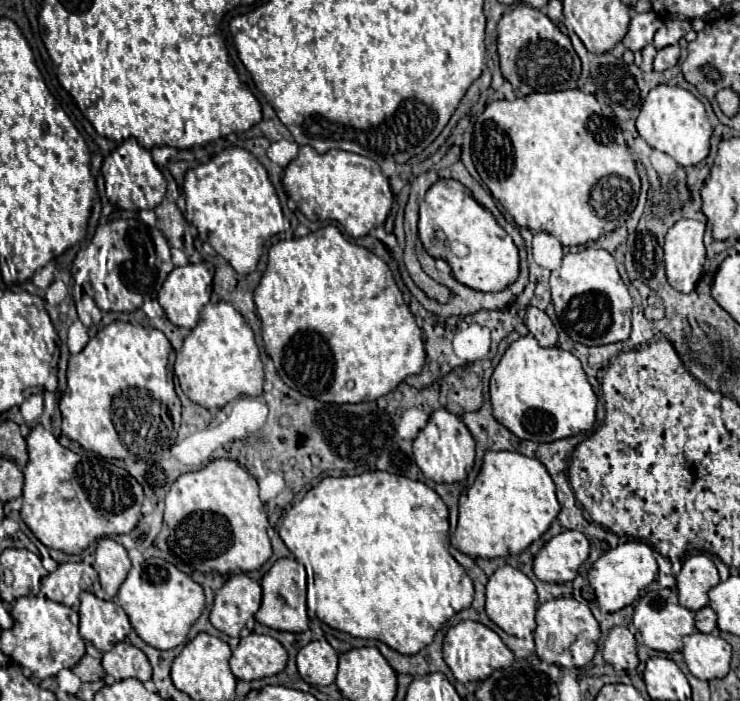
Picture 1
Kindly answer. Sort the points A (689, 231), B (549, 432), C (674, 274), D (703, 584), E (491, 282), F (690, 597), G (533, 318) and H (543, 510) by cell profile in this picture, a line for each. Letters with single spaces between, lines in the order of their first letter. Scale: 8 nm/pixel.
A C
B
D F
E
G
H

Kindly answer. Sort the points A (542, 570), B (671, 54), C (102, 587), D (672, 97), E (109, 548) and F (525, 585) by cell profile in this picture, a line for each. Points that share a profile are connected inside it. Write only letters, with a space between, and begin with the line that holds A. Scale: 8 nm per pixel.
A
B
C E
D
F

